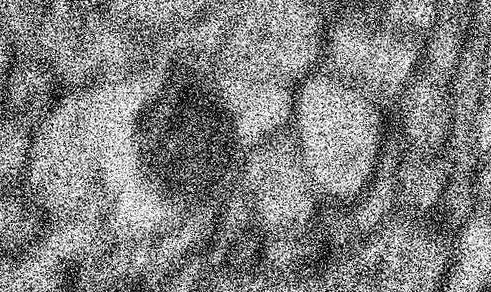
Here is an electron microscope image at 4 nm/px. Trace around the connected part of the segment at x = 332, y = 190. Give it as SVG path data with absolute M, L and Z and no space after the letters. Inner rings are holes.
M317 74L306 77L296 87L293 99L292 129L297 129L296 145L299 147L301 163L309 177L314 191L321 194L325 200L336 200L345 204L363 193L373 174L377 171L377 158L381 155L383 137L381 138L381 118L373 107L374 99L368 93L362 92L356 85L329 74Z

